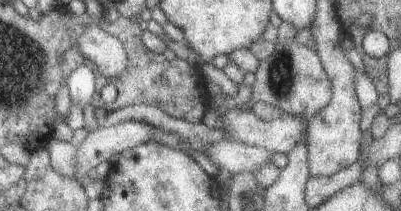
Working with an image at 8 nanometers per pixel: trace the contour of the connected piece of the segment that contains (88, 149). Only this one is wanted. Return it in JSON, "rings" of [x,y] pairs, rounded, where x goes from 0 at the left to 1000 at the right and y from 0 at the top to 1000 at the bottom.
{"rings":[[[342,573],[299,578],[297,588],[269,602],[242,597],[237,616],[219,626],[217,645],[202,664],[202,682],[190,697],[187,749],[182,749],[182,758],[187,758],[187,815],[192,815],[192,839],[214,853],[219,810],[232,801],[249,768],[262,768],[277,730],[297,730],[314,701],[362,682],[362,673],[372,673],[372,664],[441,706],[451,706],[446,682],[451,668],[461,668],[451,664],[451,654],[434,630],[392,616],[392,607],[382,607],[377,592]]]}

